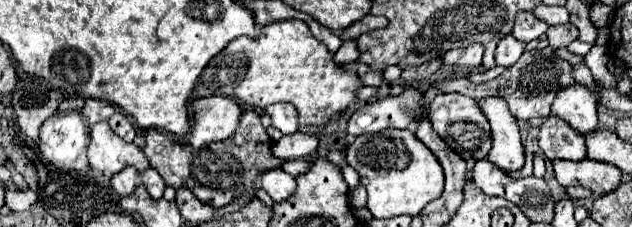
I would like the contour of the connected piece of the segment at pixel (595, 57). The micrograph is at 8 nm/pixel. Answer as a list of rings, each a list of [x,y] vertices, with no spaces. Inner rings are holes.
[[[592,46],[592,50],[584,56],[584,62],[592,70],[592,76],[604,84],[604,88],[616,88],[614,74],[608,72],[608,68],[606,68],[608,58],[610,58],[610,54],[608,54],[606,46]]]

